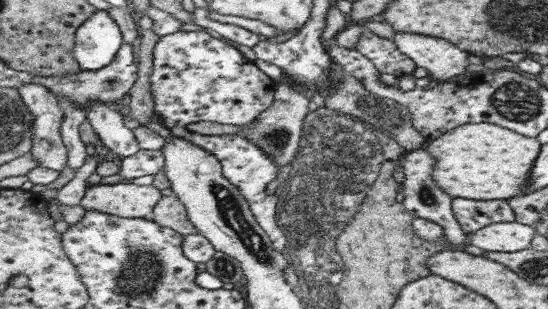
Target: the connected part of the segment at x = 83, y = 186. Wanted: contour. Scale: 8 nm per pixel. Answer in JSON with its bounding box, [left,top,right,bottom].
[54,152,99,206]

